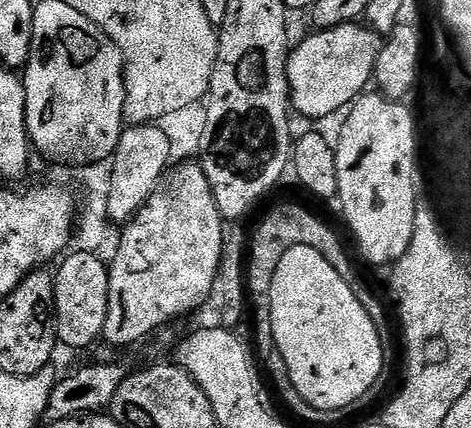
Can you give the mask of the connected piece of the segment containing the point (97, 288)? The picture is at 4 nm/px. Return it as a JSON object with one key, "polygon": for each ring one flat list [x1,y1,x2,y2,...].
{"polygon":[[78,250,72,256,62,257,63,265,55,277,55,334,60,345,67,348,87,348,100,343,105,326,105,314,109,314,108,265,91,253]]}

